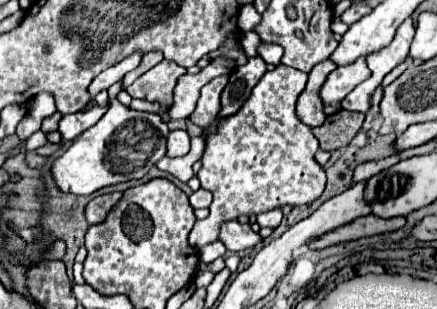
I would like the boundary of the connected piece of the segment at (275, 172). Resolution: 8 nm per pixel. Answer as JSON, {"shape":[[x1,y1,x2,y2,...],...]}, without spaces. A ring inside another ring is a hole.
{"shape":[[277,65,273,71,267,71,261,81,253,87,249,99,239,109,239,113,221,119,219,129,215,135,207,137,205,153,203,153,203,167,197,173,197,179,201,181,201,187,213,193,213,203,209,207,211,215,203,221,197,221,189,243,197,249,217,241,219,227,223,221,237,219,239,215,259,215,263,211,271,211,275,207,283,205,305,205,313,203,325,189,325,171,323,167,313,159,317,147,317,141,311,133,311,127,303,125,295,115,295,101,301,95,303,87,307,83,307,73,295,71,287,65]]}

